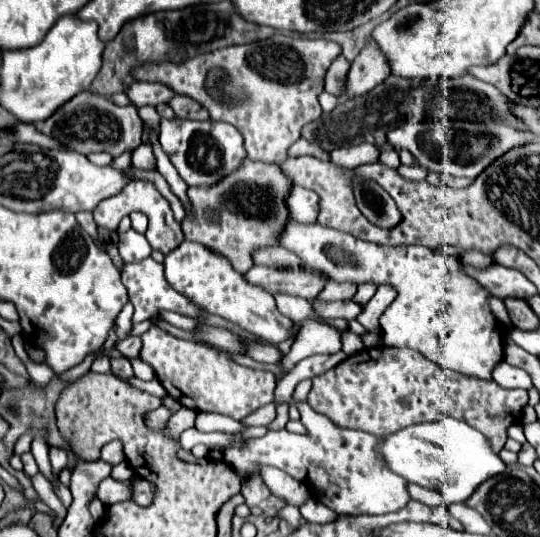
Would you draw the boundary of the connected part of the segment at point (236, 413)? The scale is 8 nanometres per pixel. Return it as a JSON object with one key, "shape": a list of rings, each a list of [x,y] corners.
{"shape":[[[155,326],[149,328],[141,336],[141,340],[143,348],[139,358],[155,370],[167,394],[181,402],[185,408],[197,412],[215,412],[231,416],[235,420],[243,420],[257,408],[273,402],[275,374],[269,370],[253,370],[239,366],[225,354],[213,352],[213,348],[189,340],[179,340],[169,332],[163,332],[163,328]]]}

